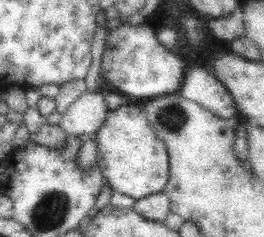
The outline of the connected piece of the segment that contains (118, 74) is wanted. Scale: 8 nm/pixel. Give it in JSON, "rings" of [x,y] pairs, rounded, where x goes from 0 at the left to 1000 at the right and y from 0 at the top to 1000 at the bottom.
{"rings":[[[553,93],[527,105],[458,105],[409,131],[402,152],[383,312],[477,426],[564,422],[617,397],[674,392],[705,304],[701,266],[640,219],[595,169],[591,122]]]}

